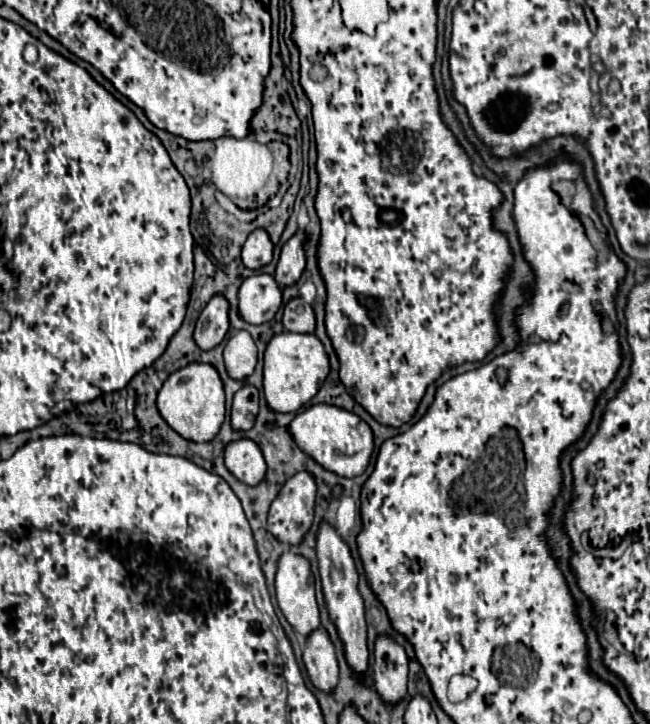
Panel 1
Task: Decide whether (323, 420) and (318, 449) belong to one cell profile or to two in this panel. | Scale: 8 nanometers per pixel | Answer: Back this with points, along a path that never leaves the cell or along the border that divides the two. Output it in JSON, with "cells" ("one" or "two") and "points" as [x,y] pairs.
{"cells":"one","points":[[318,430]]}

